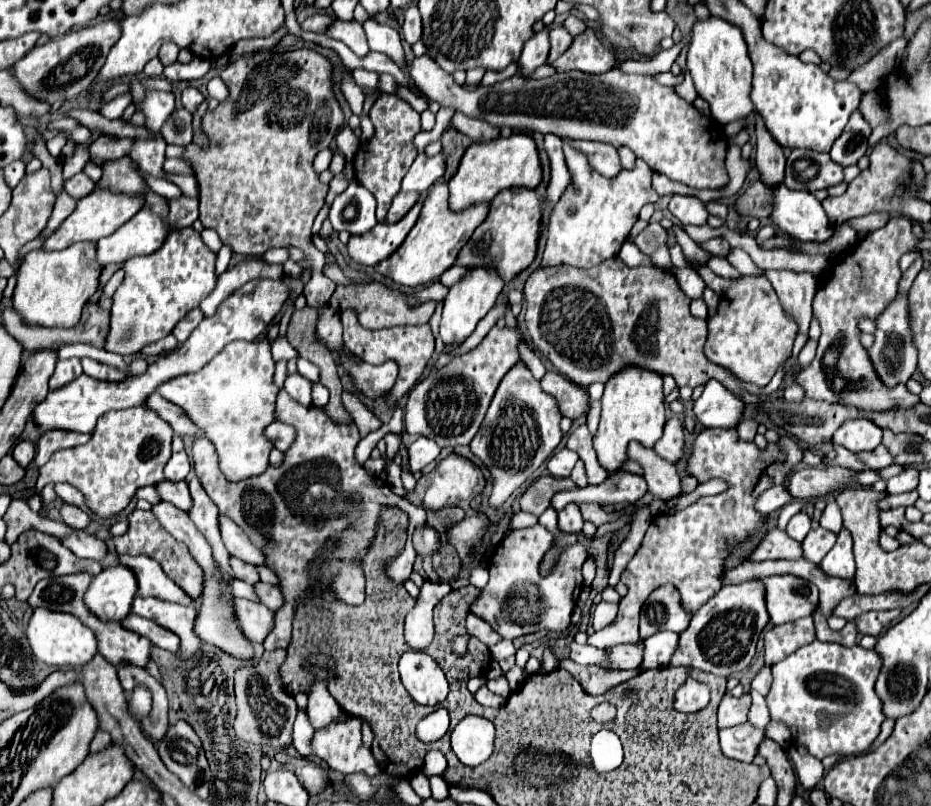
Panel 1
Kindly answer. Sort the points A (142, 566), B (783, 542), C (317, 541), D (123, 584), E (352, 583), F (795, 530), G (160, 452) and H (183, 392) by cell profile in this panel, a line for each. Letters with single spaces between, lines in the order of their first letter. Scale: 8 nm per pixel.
A
B
C E
D
F
G
H

